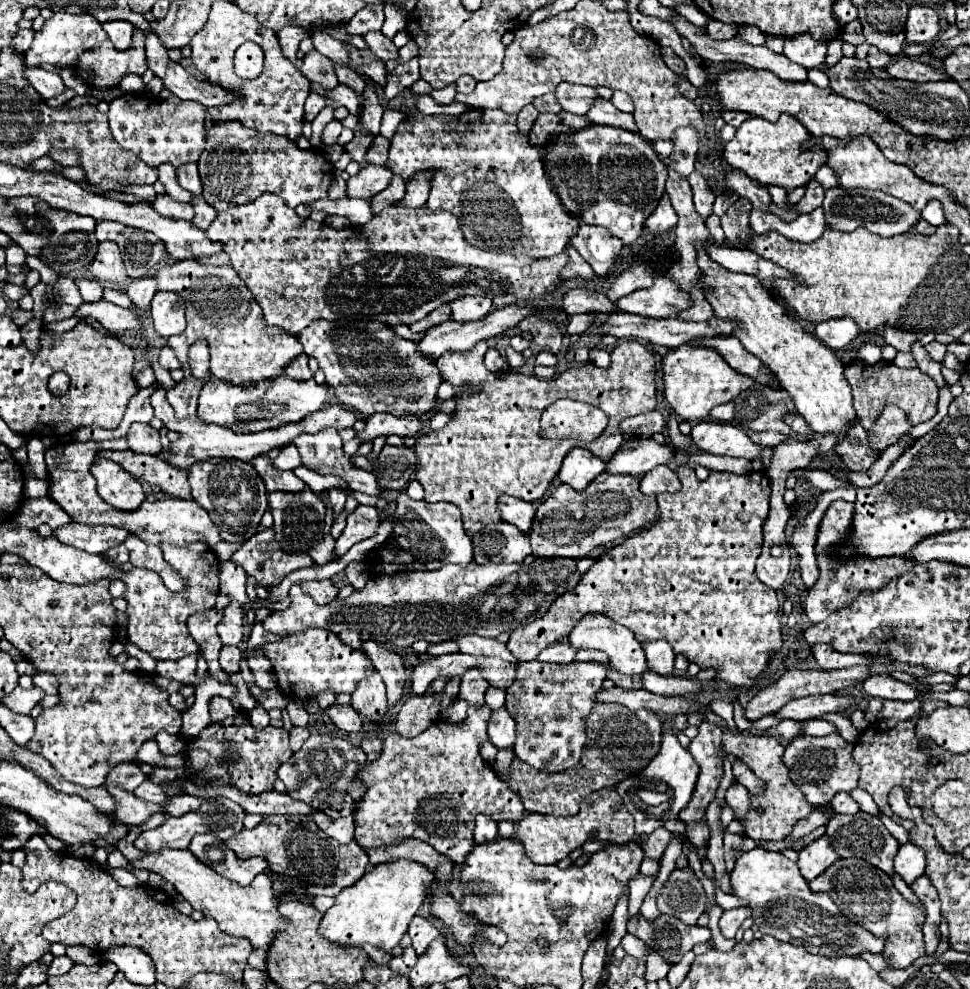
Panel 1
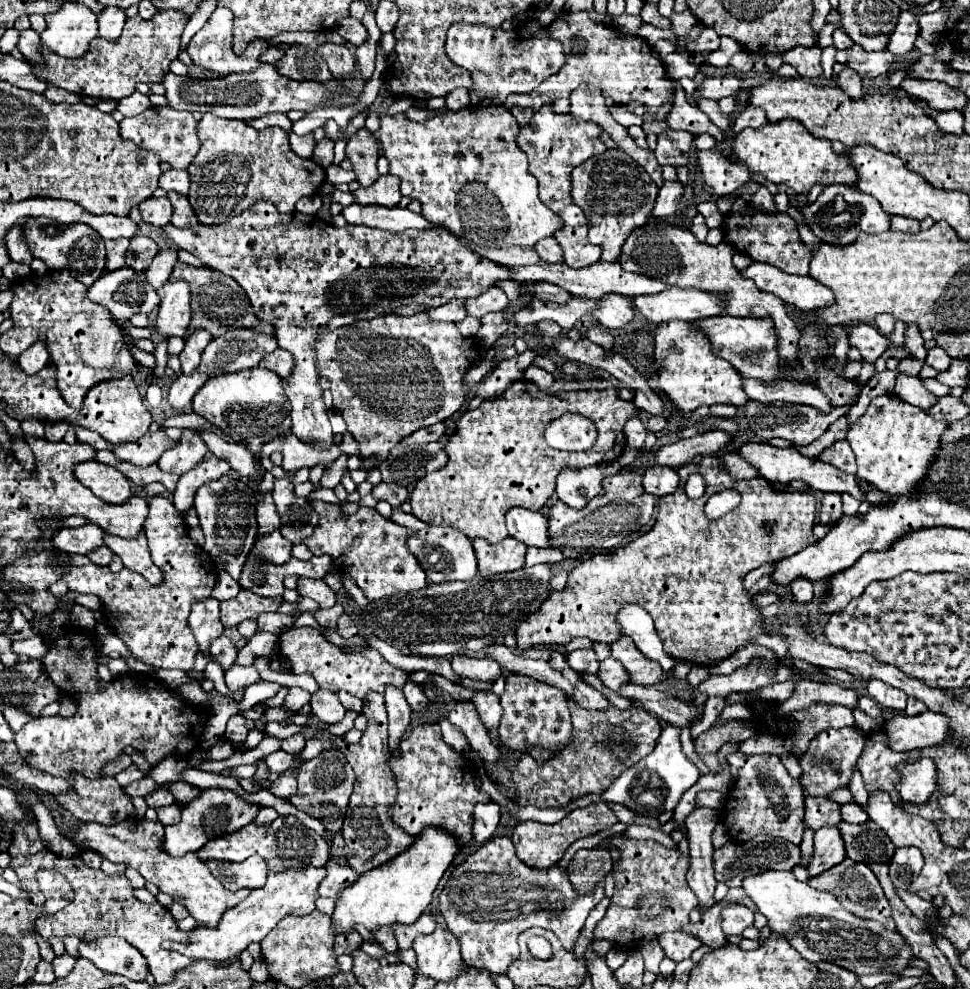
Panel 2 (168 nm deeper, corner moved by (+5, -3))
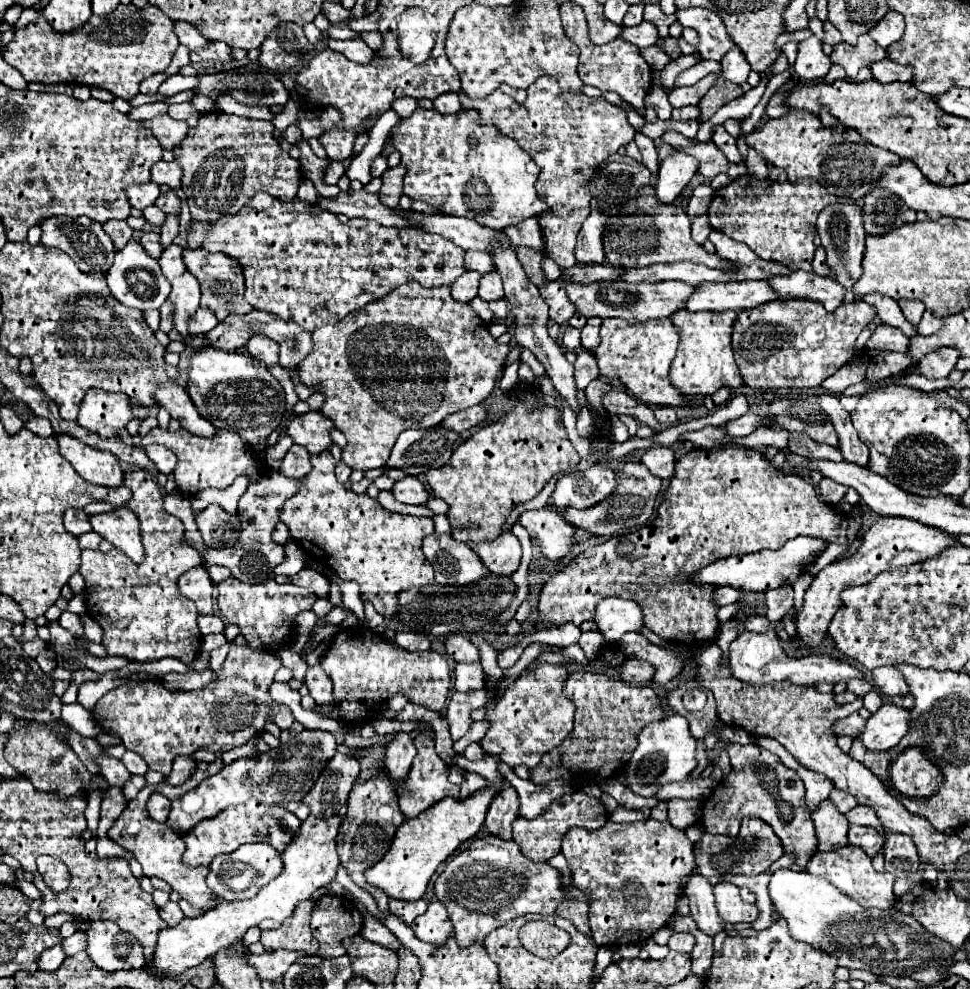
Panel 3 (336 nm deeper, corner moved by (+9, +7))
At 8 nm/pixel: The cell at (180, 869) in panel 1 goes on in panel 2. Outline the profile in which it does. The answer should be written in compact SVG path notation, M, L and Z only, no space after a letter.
M53 811L53 819L59 821L59 827L67 829L69 841L77 845L79 851L91 849L113 863L125 863L127 867L133 867L145 881L157 885L163 893L171 895L177 903L185 905L199 925L205 925L205 927L219 925L223 913L247 897L247 889L229 893L221 885L221 881L217 881L211 875L207 865L195 853L187 853L183 857L169 857L167 853L163 853L161 851L161 839L163 839L161 823L131 817L117 825L101 825L95 821L89 821L89 823L77 821L71 825L65 821L63 813L55 813L55 811Z

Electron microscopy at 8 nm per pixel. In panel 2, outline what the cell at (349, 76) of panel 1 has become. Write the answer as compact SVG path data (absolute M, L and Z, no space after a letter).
M361 129L357 137L347 141L347 159L353 163L357 181L363 187L373 185L375 179L379 177L377 157L379 157L379 145L369 129Z

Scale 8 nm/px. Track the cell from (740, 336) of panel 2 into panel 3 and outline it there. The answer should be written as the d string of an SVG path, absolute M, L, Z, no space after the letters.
M779 299L741 311L733 325L733 351L743 383L763 391L819 387L837 369L859 357L855 341L875 317L877 311L865 301L845 303L835 313L803 299Z

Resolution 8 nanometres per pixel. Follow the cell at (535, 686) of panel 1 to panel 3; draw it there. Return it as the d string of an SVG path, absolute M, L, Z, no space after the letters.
M627 659L621 667L621 679L629 685L647 685L653 681L653 665L641 659Z

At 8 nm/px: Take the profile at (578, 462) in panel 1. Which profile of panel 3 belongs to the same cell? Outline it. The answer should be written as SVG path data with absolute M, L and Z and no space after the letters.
M591 465L587 471L577 471L567 477L561 477L557 481L557 487L553 491L553 505L563 511L567 507L573 509L589 509L605 497L609 497L615 487L615 473L609 467L603 465Z

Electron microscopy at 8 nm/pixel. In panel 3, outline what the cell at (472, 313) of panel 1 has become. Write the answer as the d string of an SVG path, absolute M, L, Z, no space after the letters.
M497 271L485 273L479 285L479 297L483 301L495 301L495 299L503 299L501 293L501 275L497 275Z

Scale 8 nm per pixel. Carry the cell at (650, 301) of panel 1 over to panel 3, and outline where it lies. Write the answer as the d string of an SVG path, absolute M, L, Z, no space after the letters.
M731 281L731 283L701 283L689 297L689 311L745 311L781 299L767 281Z

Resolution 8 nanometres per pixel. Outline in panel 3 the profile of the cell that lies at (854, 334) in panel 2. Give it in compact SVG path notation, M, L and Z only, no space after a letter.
M879 325L871 337L871 341L865 347L865 353L869 355L869 345L875 345L875 355L879 355L881 351L899 351L905 353L909 351L909 343L911 339L907 335L903 335L903 331L897 331L889 325Z

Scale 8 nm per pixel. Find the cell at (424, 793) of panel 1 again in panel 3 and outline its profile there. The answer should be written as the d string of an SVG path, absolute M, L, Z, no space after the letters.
M417 735L415 737L415 747L417 747L417 755L415 755L415 761L413 761L413 767L409 771L409 777L403 785L397 785L397 795L399 795L399 807L401 807L401 813L411 819L415 815L419 815L421 811L425 811L427 807L435 805L437 801L441 801L443 797L447 795L453 795L455 799L459 799L459 787L451 785L447 781L447 775L449 775L449 767L447 763L435 753L435 743L433 739L425 737L425 735Z

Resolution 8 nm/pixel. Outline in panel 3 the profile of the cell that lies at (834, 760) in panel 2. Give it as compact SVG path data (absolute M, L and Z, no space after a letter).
M861 707L861 709L855 711L853 715L835 721L835 723L833 723L833 731L835 731L835 735L849 735L849 737L855 737L855 735L863 729L863 725L865 725L867 719L869 719L869 711L867 711L865 707Z

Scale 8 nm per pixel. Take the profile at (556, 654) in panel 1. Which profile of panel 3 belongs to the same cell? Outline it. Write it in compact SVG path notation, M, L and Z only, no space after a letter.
M587 631L587 633L581 633L581 639L579 639L579 647L585 651L587 655L587 661L595 661L597 657L597 651L601 649L603 645L603 635L599 631Z

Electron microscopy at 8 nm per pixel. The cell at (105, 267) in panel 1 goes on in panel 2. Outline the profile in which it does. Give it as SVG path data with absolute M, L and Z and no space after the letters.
M129 239L105 241L105 247L107 247L105 269L107 269L107 271L115 271L115 269L121 269L121 267L125 265L123 257L125 257L125 251L127 251L127 243L129 243Z

